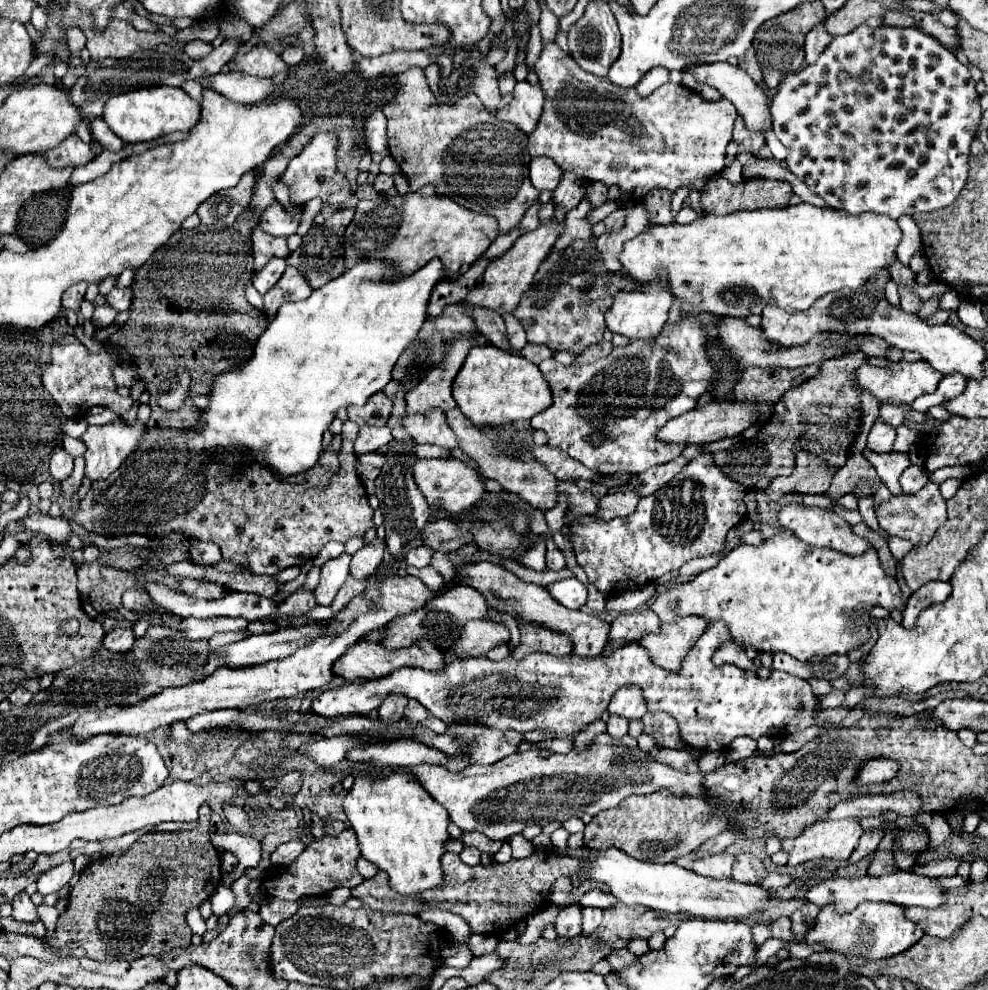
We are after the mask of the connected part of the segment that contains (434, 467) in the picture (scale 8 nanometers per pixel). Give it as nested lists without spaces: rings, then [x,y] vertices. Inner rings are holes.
[[[421,458],[421,460],[415,460],[413,476],[415,476],[415,484],[423,492],[427,504],[429,506],[439,504],[443,510],[447,510],[451,514],[461,514],[461,512],[469,510],[471,504],[475,504],[475,500],[479,500],[485,492],[485,486],[483,486],[479,472],[469,468],[467,464],[463,464],[457,458],[449,458],[449,460]]]

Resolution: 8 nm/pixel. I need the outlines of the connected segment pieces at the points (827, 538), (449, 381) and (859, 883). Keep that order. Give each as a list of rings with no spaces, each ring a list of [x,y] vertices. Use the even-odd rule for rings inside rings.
[[[799,504],[785,506],[779,512],[779,522],[783,524],[783,528],[791,530],[795,536],[799,536],[809,546],[833,548],[837,552],[851,554],[851,556],[861,556],[863,552],[873,548],[873,544],[869,540],[859,538],[857,534],[853,534],[851,526],[843,518],[839,518],[835,512],[827,512],[827,510],[821,510],[821,508],[807,508],[807,506],[799,506]]]
[[[479,334],[477,340],[475,338],[455,338],[453,340],[453,344],[449,346],[445,354],[445,362],[435,366],[411,392],[407,392],[405,396],[407,414],[423,414],[431,408],[439,408],[441,412],[447,412],[457,406],[451,394],[451,386],[453,386],[453,380],[467,352],[475,344],[487,344],[487,338]]]
[[[897,870],[889,876],[863,876],[863,878],[827,878],[815,886],[811,886],[805,896],[805,902],[813,902],[817,906],[829,906],[833,904],[835,910],[839,914],[843,912],[851,912],[853,908],[857,908],[861,902],[891,902],[891,904],[899,904],[899,906],[921,906],[921,908],[937,908],[945,902],[945,892],[937,886],[937,882],[933,878],[927,876],[917,876],[913,872],[905,872],[905,870]]]

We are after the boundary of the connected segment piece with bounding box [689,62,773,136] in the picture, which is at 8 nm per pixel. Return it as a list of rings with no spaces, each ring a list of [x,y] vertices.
[[[717,62],[717,64],[701,64],[701,66],[695,66],[695,68],[689,68],[689,72],[699,82],[717,88],[721,92],[721,96],[731,100],[735,104],[739,116],[743,118],[745,126],[751,132],[759,132],[759,134],[765,136],[773,128],[773,116],[771,116],[771,110],[769,110],[771,108],[771,98],[769,98],[769,94],[763,88],[759,88],[755,84],[755,80],[745,70],[741,70],[739,66],[731,66],[727,62]]]

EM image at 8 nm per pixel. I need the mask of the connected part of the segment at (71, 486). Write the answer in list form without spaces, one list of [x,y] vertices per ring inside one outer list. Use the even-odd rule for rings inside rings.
[[[81,456],[75,458],[75,470],[73,470],[73,474],[61,484],[61,494],[65,498],[73,498],[77,494],[77,490],[81,486],[81,480],[83,480],[83,468],[85,468],[85,460]]]

